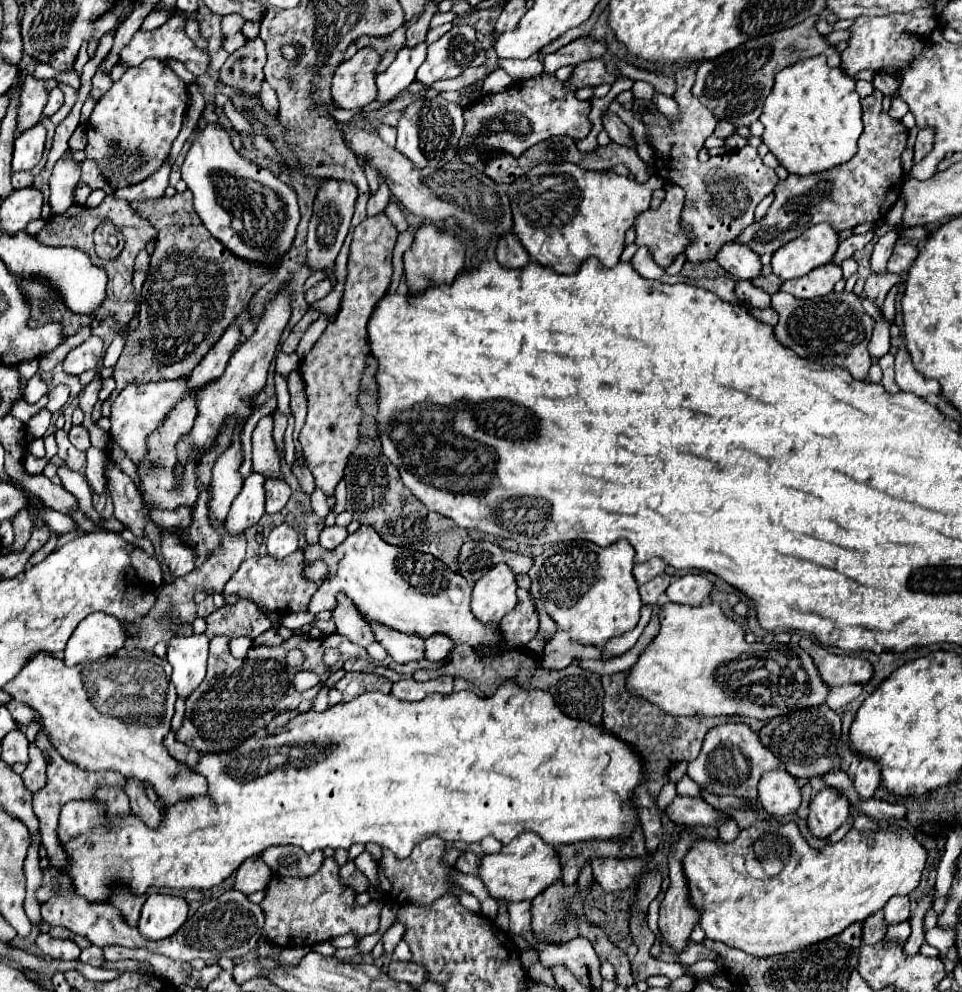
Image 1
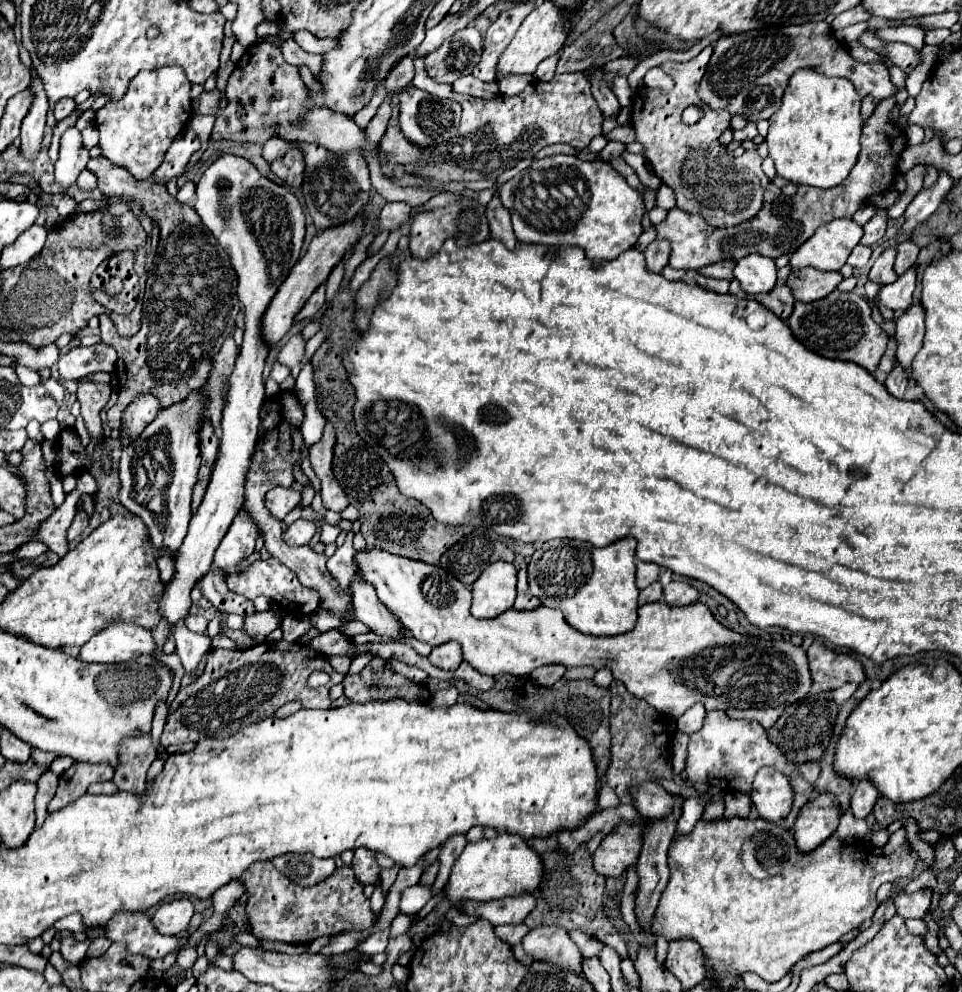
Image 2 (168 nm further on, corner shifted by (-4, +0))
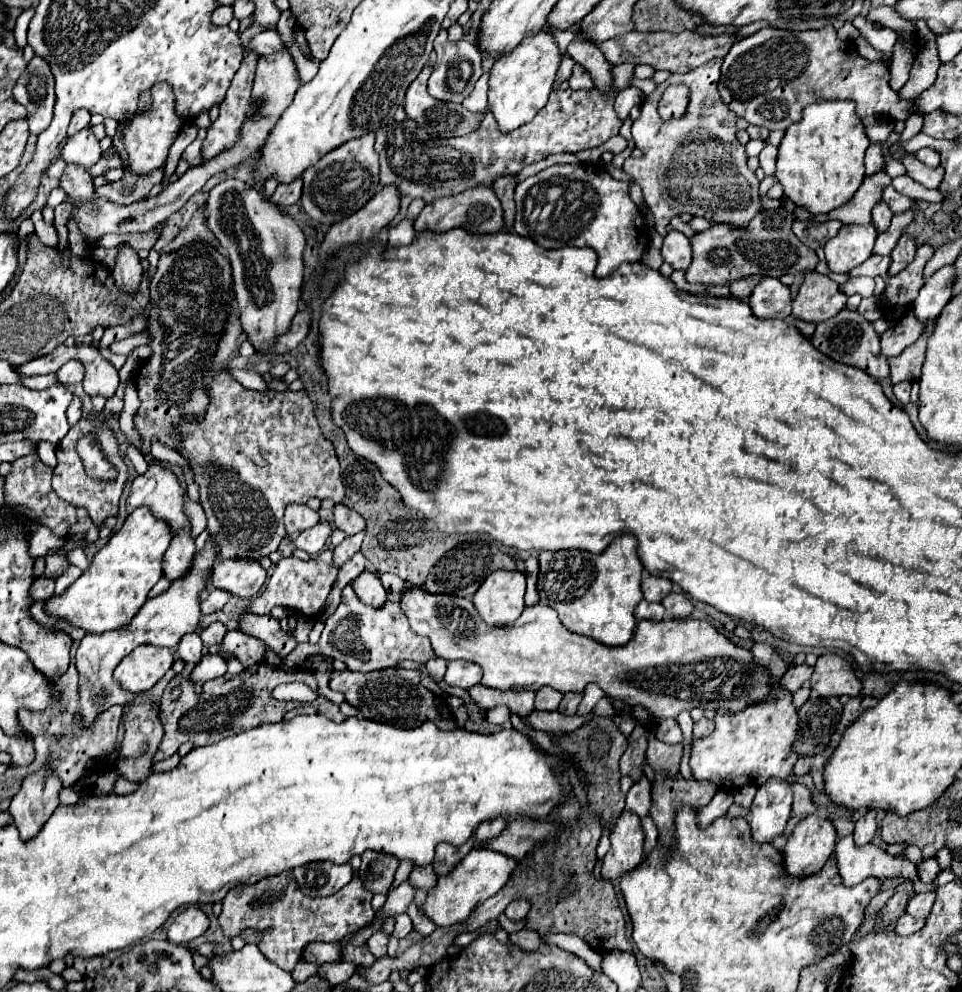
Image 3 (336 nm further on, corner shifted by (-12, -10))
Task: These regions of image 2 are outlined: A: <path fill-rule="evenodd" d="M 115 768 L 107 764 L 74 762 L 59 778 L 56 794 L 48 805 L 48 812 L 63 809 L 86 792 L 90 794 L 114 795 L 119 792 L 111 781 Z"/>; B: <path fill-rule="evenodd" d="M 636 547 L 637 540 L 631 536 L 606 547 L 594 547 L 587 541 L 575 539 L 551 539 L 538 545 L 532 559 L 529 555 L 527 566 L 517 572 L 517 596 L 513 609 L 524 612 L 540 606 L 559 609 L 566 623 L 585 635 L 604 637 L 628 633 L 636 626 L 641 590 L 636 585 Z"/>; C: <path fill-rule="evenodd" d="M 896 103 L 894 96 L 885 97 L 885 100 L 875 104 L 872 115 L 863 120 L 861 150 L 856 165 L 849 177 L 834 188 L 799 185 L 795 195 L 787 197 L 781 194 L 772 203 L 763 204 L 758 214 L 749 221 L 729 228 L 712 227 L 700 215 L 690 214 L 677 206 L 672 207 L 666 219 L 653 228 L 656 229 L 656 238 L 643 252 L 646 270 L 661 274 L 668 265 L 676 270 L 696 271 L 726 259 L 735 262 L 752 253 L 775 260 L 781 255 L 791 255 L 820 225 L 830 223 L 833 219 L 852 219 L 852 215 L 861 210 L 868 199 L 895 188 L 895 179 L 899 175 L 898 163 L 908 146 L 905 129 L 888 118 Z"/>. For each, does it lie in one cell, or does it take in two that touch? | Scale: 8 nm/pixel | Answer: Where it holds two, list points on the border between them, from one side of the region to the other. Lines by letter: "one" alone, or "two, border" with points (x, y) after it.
A: two, border (110, 780), (94, 782), (86, 789), (87, 791)
B: two, border (526, 567), (526, 580), (529, 591), (541, 605)
C: two, border (655, 239), (664, 239), (668, 243), (668, 264)

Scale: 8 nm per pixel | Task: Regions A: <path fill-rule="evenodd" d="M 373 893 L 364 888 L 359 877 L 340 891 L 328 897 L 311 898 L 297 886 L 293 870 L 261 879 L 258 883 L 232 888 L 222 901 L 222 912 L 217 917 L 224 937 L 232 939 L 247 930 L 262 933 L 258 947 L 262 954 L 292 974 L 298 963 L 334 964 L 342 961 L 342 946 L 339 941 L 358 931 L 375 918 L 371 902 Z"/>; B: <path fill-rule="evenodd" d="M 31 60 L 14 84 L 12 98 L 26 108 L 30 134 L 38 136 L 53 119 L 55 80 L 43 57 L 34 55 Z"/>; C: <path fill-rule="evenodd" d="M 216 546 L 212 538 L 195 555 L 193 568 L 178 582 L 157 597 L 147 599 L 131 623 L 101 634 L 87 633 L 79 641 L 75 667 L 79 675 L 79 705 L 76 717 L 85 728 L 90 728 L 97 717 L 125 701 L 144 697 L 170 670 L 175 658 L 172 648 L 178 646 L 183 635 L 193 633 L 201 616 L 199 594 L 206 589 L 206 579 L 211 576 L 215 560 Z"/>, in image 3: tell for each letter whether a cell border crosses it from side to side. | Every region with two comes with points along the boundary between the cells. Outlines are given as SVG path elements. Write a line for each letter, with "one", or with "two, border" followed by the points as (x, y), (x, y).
A: two, border (338, 942), (310, 942), (302, 951), (300, 956), (302, 960)
B: one
C: two, border (171, 648), (140, 644), (114, 668), (112, 674), (125, 690), (145, 691)

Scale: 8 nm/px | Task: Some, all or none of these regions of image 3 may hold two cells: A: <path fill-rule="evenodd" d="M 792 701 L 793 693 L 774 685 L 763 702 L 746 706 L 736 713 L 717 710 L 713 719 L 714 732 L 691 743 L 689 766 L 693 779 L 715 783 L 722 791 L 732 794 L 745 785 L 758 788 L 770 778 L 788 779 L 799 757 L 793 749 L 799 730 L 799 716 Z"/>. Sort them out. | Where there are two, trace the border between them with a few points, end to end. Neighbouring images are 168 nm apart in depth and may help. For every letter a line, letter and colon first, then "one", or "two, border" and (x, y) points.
A: one

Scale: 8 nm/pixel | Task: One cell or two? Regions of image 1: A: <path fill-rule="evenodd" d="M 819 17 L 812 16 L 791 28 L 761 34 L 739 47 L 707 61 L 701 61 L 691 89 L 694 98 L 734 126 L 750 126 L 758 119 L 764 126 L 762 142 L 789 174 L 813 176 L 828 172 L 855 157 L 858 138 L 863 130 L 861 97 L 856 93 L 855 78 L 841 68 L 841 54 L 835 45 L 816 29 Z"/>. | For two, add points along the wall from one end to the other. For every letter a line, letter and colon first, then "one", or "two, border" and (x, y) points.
A: two, border (840, 68), (831, 67), (821, 54), (800, 59), (782, 68), (774, 76), (759, 118)

